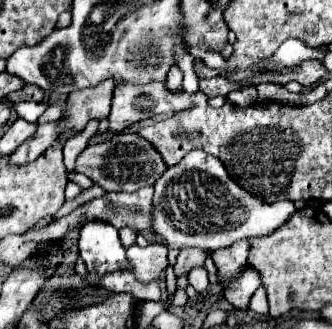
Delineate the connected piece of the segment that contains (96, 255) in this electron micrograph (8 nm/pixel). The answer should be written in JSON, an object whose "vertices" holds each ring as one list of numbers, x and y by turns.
{"vertices":[[94,222,82,226,78,250,86,264,90,286,98,286,104,274,116,270,132,272,132,266,126,258,126,250,118,238,118,230,112,228,112,224]]}

